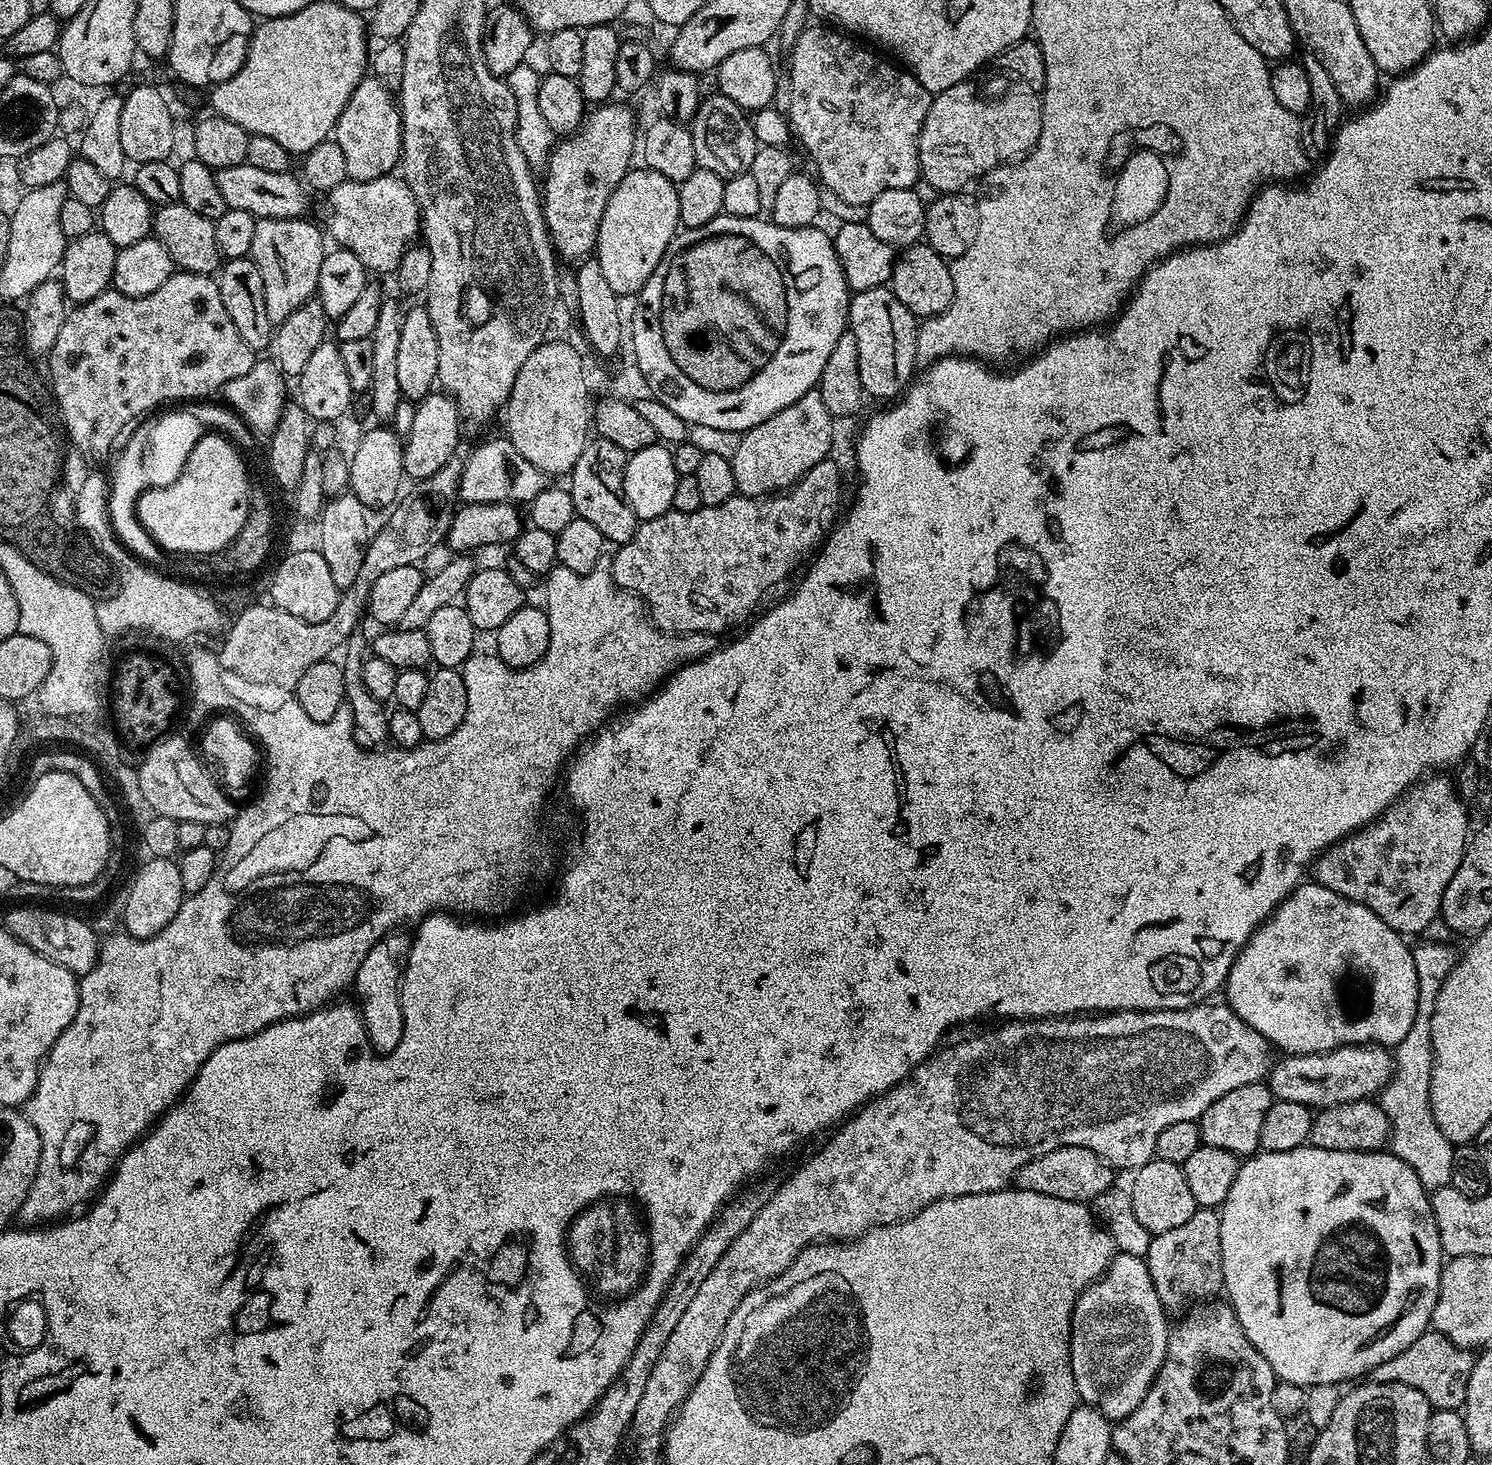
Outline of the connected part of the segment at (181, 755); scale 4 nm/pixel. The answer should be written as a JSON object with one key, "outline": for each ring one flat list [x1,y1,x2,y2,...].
{"outline":[[173,734,161,737,155,741,145,752,141,766,137,767,138,788,141,791,143,803,150,805,155,815,168,817,171,820,184,823,193,821,196,824,228,824,236,819,238,806,233,798,215,780,215,777,207,770,197,751,192,750,187,740]]}

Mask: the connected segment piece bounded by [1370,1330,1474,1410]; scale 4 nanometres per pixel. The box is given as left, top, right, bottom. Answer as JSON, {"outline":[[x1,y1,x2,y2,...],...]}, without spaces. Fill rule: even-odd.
{"outline":[[1429,1330,1410,1342,1402,1354,1394,1354,1390,1362,1382,1362,1382,1366,1370,1374,1370,1380,1374,1384,1414,1386,1414,1390,1422,1390,1422,1394,1426,1394,1433,1409,1460,1410,1464,1407,1464,1391,1470,1378,1473,1359,1469,1349,1450,1342,1441,1332]]}

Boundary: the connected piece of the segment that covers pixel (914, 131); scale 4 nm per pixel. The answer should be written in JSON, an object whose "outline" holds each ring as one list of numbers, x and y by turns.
{"outline":[[832,26,820,27,824,28,805,27,800,37,790,45,792,61,788,64,786,109,795,139,800,139,801,146,812,155,820,171,819,183,827,191,829,188,838,199,860,206,878,198,882,190,912,188,915,180,921,179,918,142,922,122,932,105,933,93,928,92,911,72,897,66,891,59,875,56,871,47,857,42,851,35]]}

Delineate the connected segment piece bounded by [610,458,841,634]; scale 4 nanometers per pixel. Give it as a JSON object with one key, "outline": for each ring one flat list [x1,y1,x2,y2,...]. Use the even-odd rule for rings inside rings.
{"outline":[[834,460,810,466,808,473,783,494,767,498,737,494,718,506,704,506,693,512,669,510,658,518,639,521,634,538,619,545,616,557,610,561,614,582,627,592,635,592,644,601,651,623,665,632,721,634,735,624,743,625,757,611,760,595,782,583,800,563,803,565,837,523,841,515,840,468]]}

